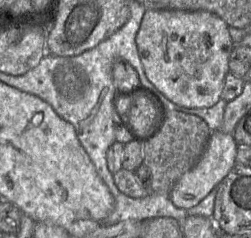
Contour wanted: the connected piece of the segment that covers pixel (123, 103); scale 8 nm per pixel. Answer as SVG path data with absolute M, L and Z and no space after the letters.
M142 91L133 97L117 96L116 110L139 135L150 133L158 120L154 100Z

